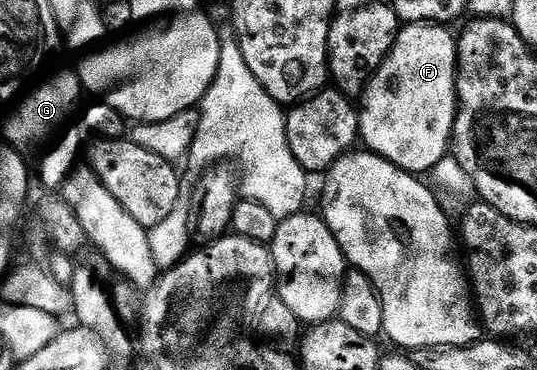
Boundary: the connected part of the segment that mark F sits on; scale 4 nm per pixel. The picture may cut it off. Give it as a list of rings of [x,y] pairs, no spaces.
[[[409,23],[400,30],[385,61],[361,92],[359,134],[366,150],[388,159],[395,167],[412,173],[430,173],[442,159],[448,158],[455,130],[457,96],[455,76],[459,66],[456,36],[438,23]]]

